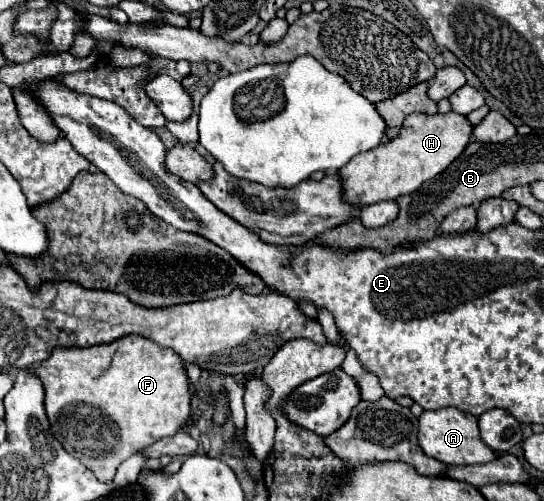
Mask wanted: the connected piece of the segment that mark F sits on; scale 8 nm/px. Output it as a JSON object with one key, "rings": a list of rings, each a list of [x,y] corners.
{"rings":[[[128,335],[108,345],[92,345],[84,349],[68,347],[54,351],[56,353],[52,353],[50,359],[34,367],[46,389],[44,405],[50,419],[50,431],[62,443],[62,447],[80,459],[80,463],[86,465],[100,481],[110,481],[116,475],[118,465],[130,455],[150,447],[162,437],[178,433],[186,425],[190,417],[192,391],[184,363],[180,357],[176,357],[176,353],[172,353],[172,349],[158,347],[140,335]]]}

